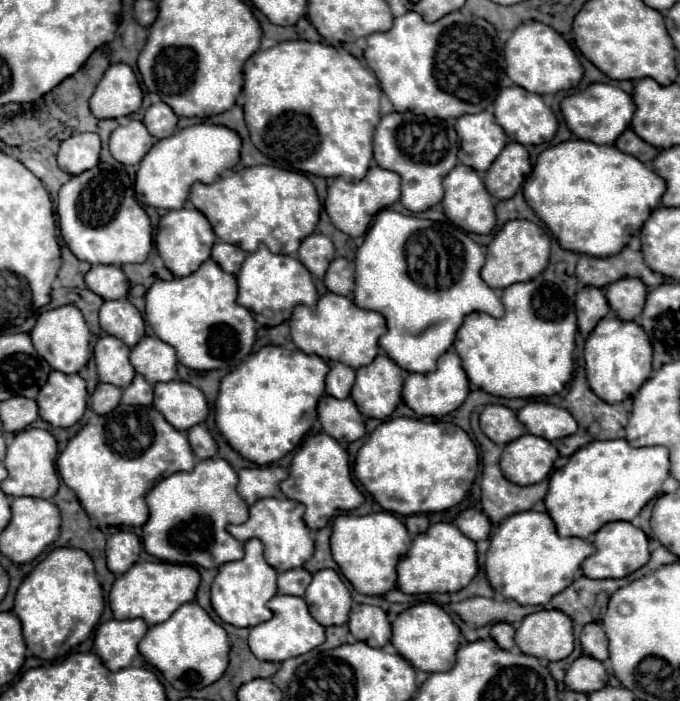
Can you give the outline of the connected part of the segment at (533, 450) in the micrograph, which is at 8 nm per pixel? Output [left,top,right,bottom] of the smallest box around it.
[501,433,557,485]

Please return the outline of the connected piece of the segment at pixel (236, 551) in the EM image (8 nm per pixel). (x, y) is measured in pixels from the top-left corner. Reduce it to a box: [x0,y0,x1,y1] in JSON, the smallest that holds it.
[143,459,249,569]

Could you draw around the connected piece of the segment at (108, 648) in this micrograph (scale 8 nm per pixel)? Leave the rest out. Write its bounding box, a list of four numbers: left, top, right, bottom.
[93,619,147,671]

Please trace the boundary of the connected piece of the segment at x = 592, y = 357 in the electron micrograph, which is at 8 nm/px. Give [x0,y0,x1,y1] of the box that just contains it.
[585,319,653,403]

